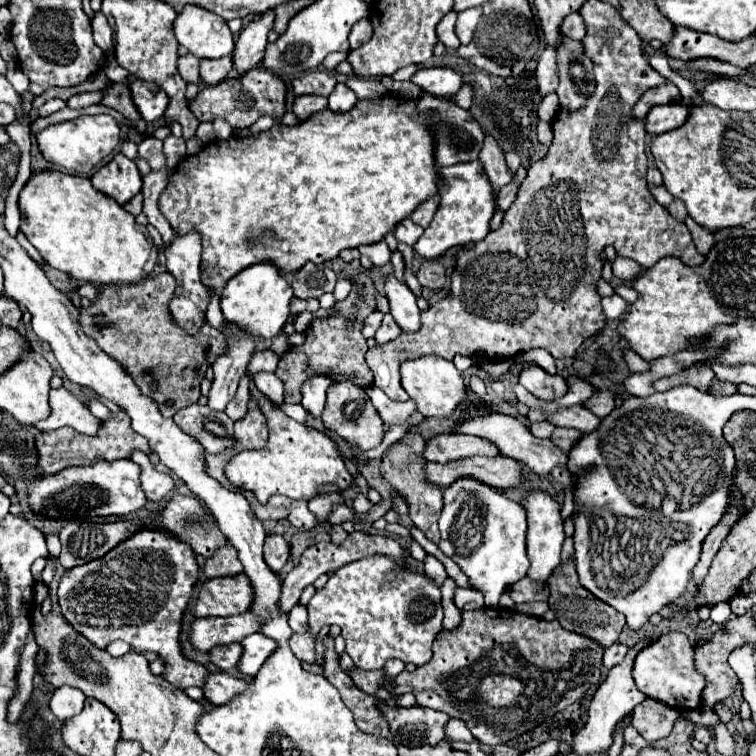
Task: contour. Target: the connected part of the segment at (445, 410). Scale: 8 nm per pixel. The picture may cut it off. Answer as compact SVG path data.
M428 355L428 357L414 359L414 361L404 361L400 365L400 375L402 375L404 391L418 405L418 411L424 417L450 417L466 397L464 379L462 379L460 371L454 367L452 361L438 357L438 355Z

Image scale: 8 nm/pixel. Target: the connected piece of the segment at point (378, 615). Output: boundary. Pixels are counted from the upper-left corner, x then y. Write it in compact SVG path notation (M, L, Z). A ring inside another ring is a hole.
M374 555L354 561L338 569L322 589L316 589L314 597L308 603L308 633L292 635L290 649L296 653L300 661L314 663L314 641L312 635L318 635L322 627L340 625L342 637L346 639L346 653L352 657L354 665L360 669L382 669L388 659L400 659L404 663L414 663L416 667L426 665L432 659L432 643L442 629L442 605L440 605L440 589L432 585L426 575L412 573L410 569L400 569L394 565L390 557Z

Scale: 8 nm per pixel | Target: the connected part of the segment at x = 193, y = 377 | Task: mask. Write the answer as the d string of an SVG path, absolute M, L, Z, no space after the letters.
M160 273L154 279L146 279L134 285L110 285L100 289L92 305L80 307L78 315L82 331L88 337L94 337L98 347L124 367L124 371L132 377L138 389L146 397L152 397L152 401L160 407L160 413L164 417L174 417L174 413L178 413L188 405L194 405L200 399L200 383L206 377L206 369L216 361L216 357L226 353L226 337L216 329L212 329L208 323L204 323L202 331L196 335L188 335L184 333L184 329L174 325L168 311L172 295L174 295L174 277L170 273Z

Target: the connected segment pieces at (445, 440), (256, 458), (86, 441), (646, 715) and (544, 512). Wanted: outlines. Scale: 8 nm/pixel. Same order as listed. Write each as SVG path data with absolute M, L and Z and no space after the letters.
M444 433L436 435L426 441L426 453L422 453L428 461L436 463L448 463L452 459L462 459L462 457L472 457L472 455L486 455L486 457L496 457L500 451L490 443L474 435L454 435L454 433Z
M264 403L264 413L268 417L270 429L266 447L240 451L224 467L224 475L234 487L254 493L256 499L266 505L272 495L286 495L290 499L310 501L318 495L318 487L322 487L324 483L334 483L342 491L352 485L352 477L346 471L346 465L340 459L336 445L330 437L290 419L280 407L274 409Z
M120 409L120 413L112 413L106 421L102 421L102 427L98 431L98 435L84 435L74 431L72 427L62 427L56 431L44 431L42 435L38 435L36 439L36 451L38 451L38 473L42 475L54 475L60 469L72 467L72 465L92 465L100 459L112 461L112 459L130 459L130 455L140 449L146 455L152 453L148 441L134 433L130 427L130 417L126 417L126 413Z
M646 699L632 713L632 725L650 743L666 737L670 733L670 723L676 719L678 711L656 699Z
M540 489L528 491L526 499L522 499L520 503L528 515L528 535L526 535L526 551L528 551L528 559L530 559L528 577L534 581L546 581L550 577L552 569L558 567L558 563L560 563L560 549L564 543L560 505L556 503L556 499L552 499L546 491L540 491Z

